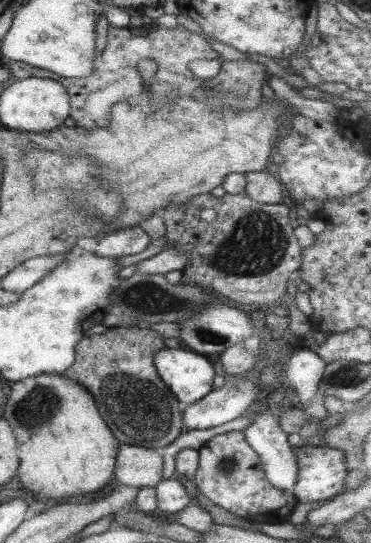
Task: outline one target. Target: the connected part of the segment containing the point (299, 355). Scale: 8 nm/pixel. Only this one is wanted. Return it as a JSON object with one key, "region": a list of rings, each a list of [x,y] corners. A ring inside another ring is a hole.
{"region":[[[304,345],[297,347],[287,358],[287,378],[293,383],[296,392],[296,405],[307,407],[316,400],[318,384],[326,371],[327,363]]]}

